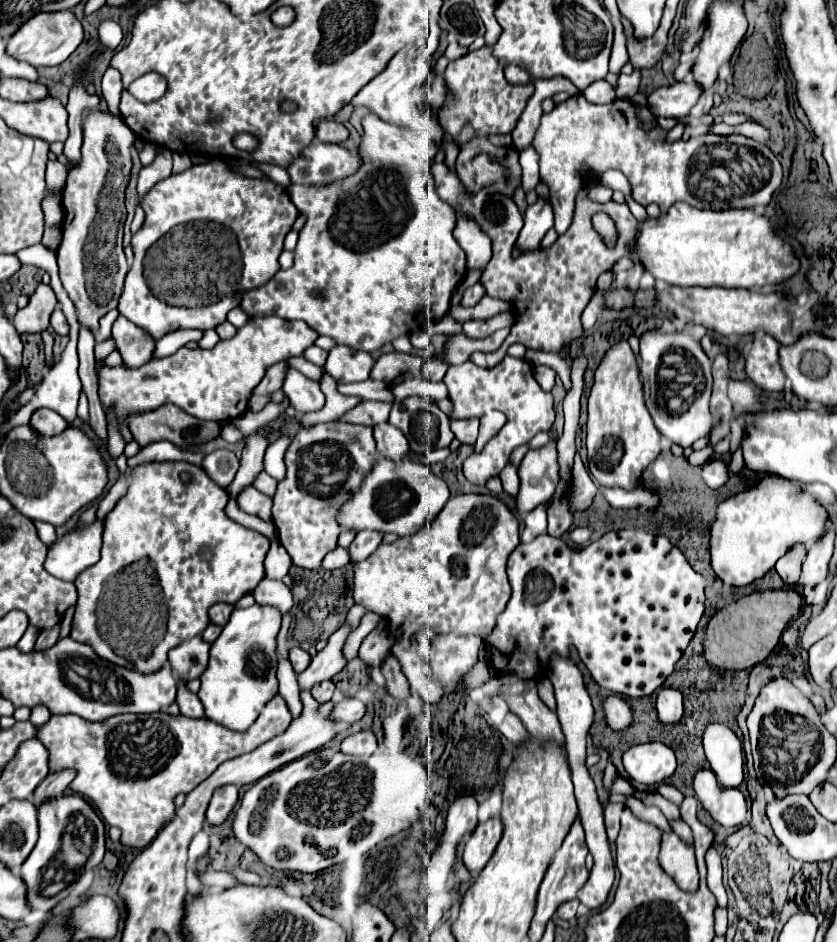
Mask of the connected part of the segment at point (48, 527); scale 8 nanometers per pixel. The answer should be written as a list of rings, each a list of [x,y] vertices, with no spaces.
[[[36,522],[36,528],[38,528],[38,536],[46,542],[46,544],[52,544],[56,540],[56,530],[52,524],[46,524],[46,522]]]

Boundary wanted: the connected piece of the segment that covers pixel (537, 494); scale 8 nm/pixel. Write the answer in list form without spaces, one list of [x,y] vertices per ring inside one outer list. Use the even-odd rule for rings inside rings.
[[[556,444],[528,452],[518,468],[520,492],[516,496],[516,512],[526,514],[536,506],[544,504],[556,488],[558,482],[558,462]]]

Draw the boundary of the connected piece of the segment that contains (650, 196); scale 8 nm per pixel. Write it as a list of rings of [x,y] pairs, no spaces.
[[[582,94],[572,96],[558,106],[550,114],[542,116],[540,128],[536,130],[534,136],[534,150],[538,152],[540,160],[540,180],[548,184],[550,196],[552,196],[552,206],[556,214],[556,232],[564,234],[564,230],[569,228],[574,215],[576,194],[586,184],[600,178],[602,172],[614,168],[620,170],[630,186],[632,186],[632,196],[638,204],[648,206],[656,202],[662,212],[666,212],[672,204],[676,202],[686,202],[694,208],[702,210],[724,210],[724,208],[752,208],[752,206],[766,206],[774,194],[774,190],[782,182],[782,166],[778,158],[770,152],[764,150],[762,156],[770,160],[770,180],[756,190],[750,196],[734,196],[734,194],[724,194],[724,190],[718,190],[720,194],[706,194],[704,198],[696,198],[692,190],[688,188],[688,178],[690,178],[690,158],[692,154],[702,148],[722,144],[719,135],[707,133],[704,135],[691,137],[690,140],[677,140],[668,144],[664,142],[664,130],[658,126],[652,132],[640,130],[636,118],[634,118],[634,106],[628,100],[614,100],[610,104],[592,104],[588,102]]]

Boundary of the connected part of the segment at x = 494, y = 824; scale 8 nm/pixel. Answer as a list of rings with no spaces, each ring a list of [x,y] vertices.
[[[490,818],[486,822],[480,822],[464,848],[466,868],[470,872],[480,872],[494,854],[500,838],[502,838],[500,818]]]

